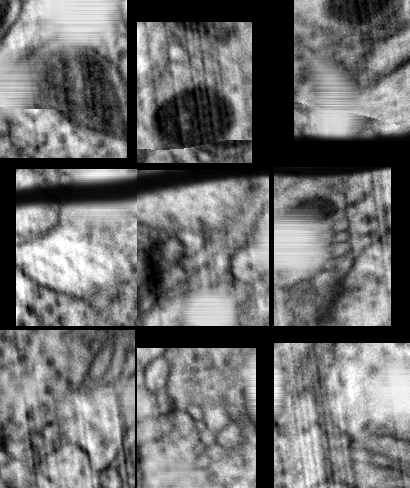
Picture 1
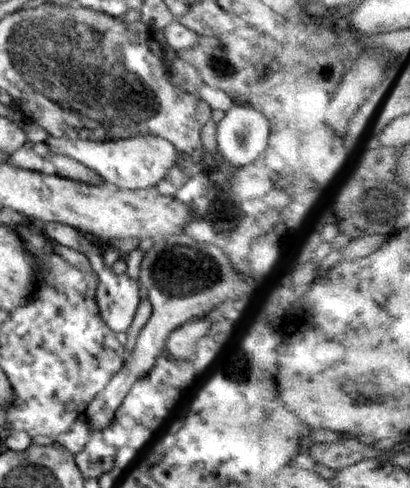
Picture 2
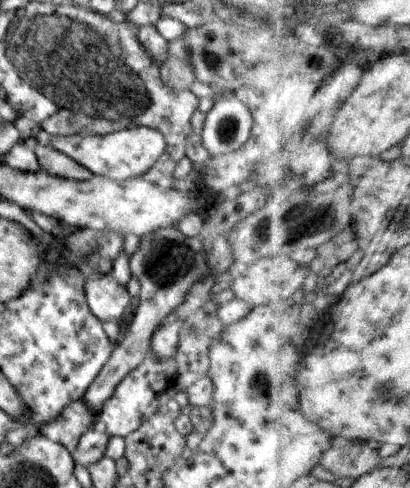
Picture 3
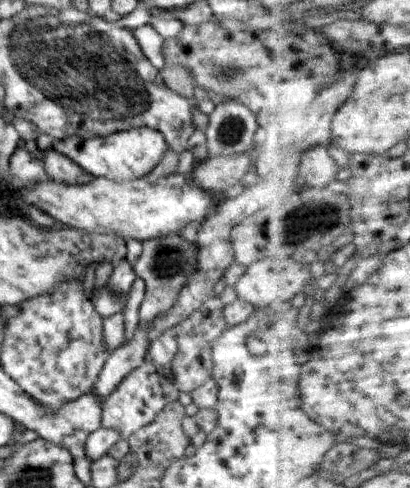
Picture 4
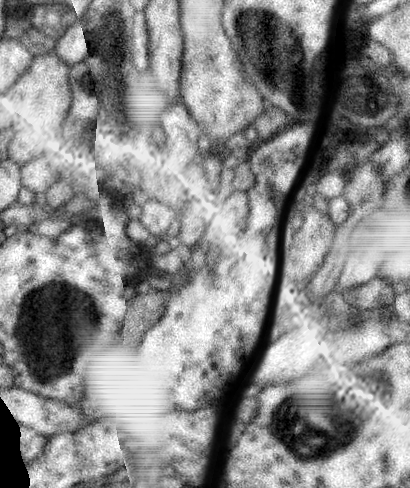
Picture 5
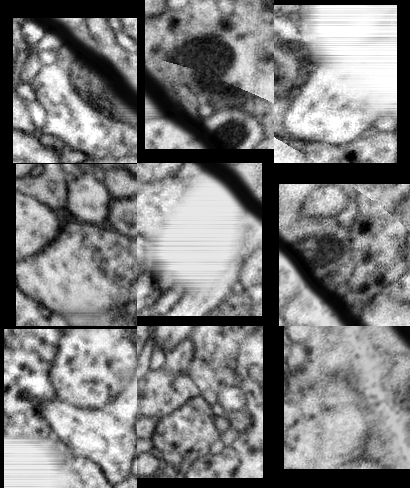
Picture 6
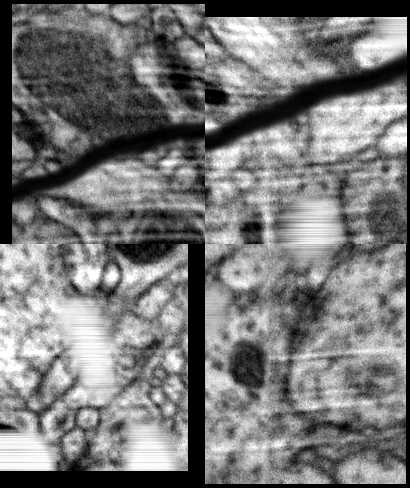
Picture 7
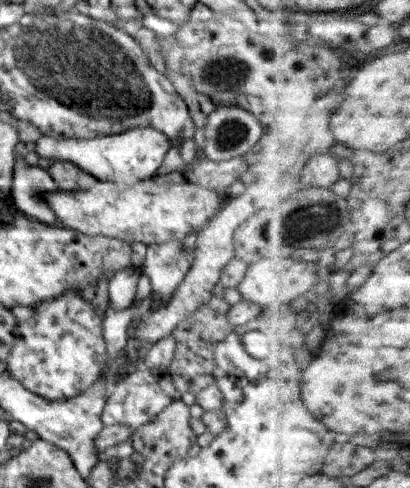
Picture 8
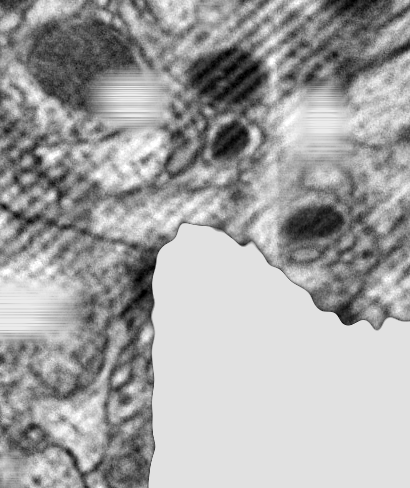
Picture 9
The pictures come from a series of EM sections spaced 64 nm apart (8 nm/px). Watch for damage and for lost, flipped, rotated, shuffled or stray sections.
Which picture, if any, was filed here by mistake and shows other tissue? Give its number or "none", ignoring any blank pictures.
5

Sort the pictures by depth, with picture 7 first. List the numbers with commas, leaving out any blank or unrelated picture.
7, 2, 3, 4, 8, 6, 9, 1

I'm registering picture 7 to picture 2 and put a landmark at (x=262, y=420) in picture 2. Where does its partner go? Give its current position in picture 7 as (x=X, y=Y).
(x=271, y=420)

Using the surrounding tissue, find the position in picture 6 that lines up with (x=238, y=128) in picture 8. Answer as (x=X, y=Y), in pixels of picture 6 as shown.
(x=236, y=128)

